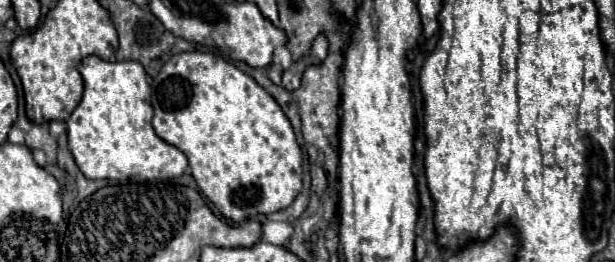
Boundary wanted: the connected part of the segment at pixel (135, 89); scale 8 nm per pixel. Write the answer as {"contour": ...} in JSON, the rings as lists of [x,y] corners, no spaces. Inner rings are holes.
{"contour":[[[95,55],[79,63],[85,93],[67,119],[69,151],[87,179],[173,179],[187,169],[187,157],[175,145],[163,141],[153,125],[151,87],[141,63],[103,61]]]}

